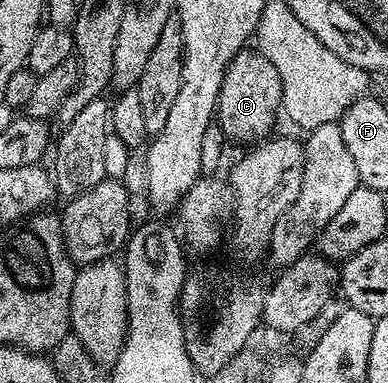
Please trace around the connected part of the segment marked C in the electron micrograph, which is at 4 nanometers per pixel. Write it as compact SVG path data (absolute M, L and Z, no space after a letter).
M244 47L229 63L225 71L225 77L221 83L219 92L219 108L217 110L217 124L223 130L224 138L235 141L251 141L258 143L272 136L271 128L275 125L275 116L278 118L283 104L283 92L281 91L281 75L277 75L277 67L265 59L265 55L260 53L258 48Z

